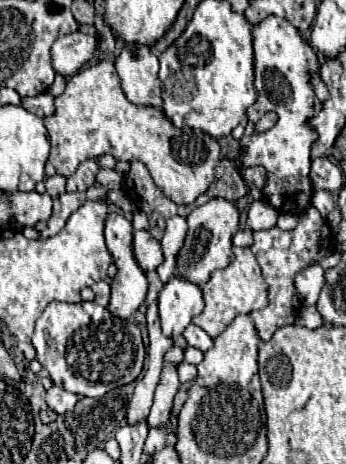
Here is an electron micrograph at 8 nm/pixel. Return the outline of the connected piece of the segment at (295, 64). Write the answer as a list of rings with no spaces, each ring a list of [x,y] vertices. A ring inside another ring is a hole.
[[[266,16],[262,22],[252,26],[252,46],[254,46],[254,88],[258,100],[248,108],[248,126],[240,140],[246,148],[242,162],[244,166],[260,164],[268,170],[268,180],[264,186],[264,200],[272,204],[278,212],[300,214],[310,206],[312,184],[310,184],[310,146],[316,138],[314,130],[306,126],[306,118],[314,114],[314,102],[318,102],[312,86],[310,72],[318,72],[316,52],[302,40],[300,32],[280,16]],[[276,112],[278,122],[258,134],[256,122],[266,114]]]

